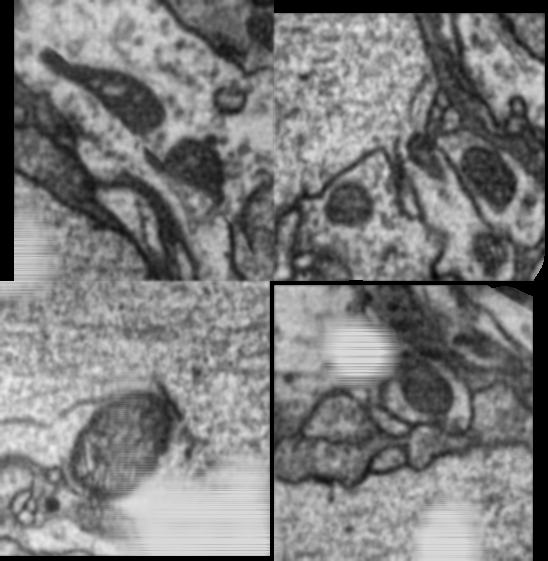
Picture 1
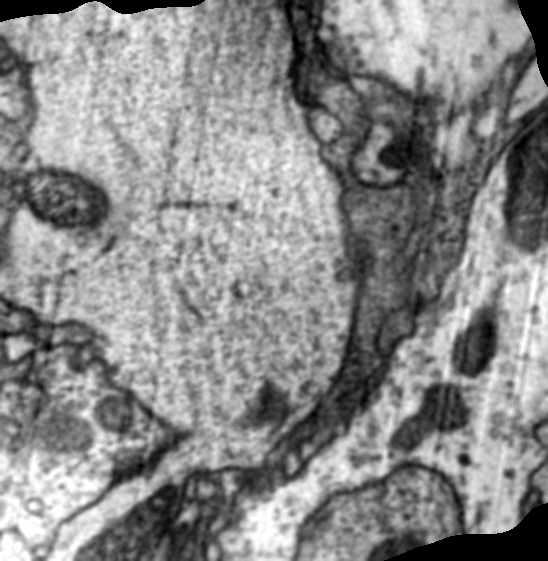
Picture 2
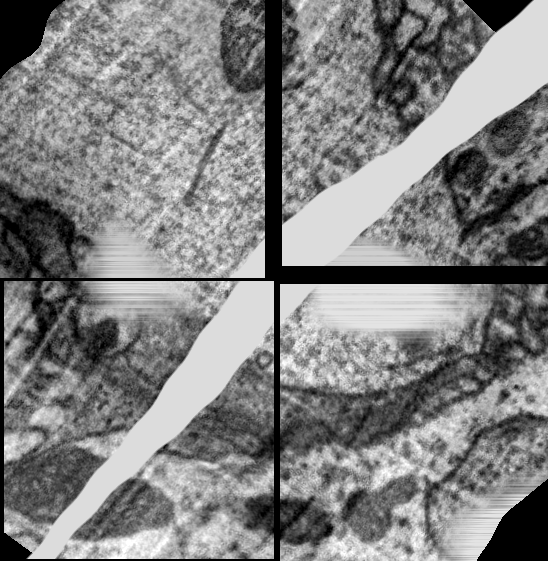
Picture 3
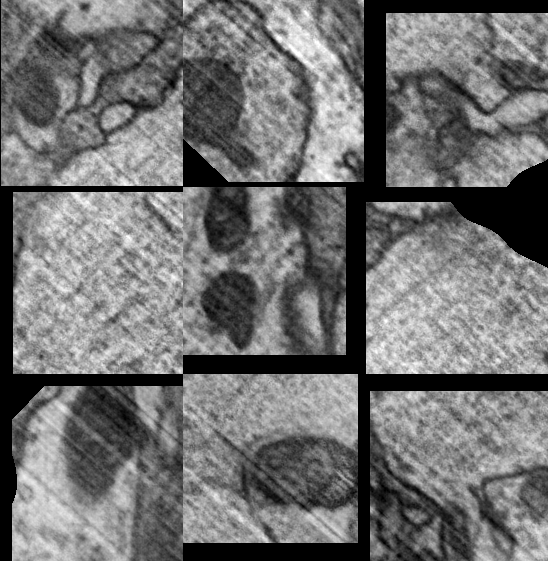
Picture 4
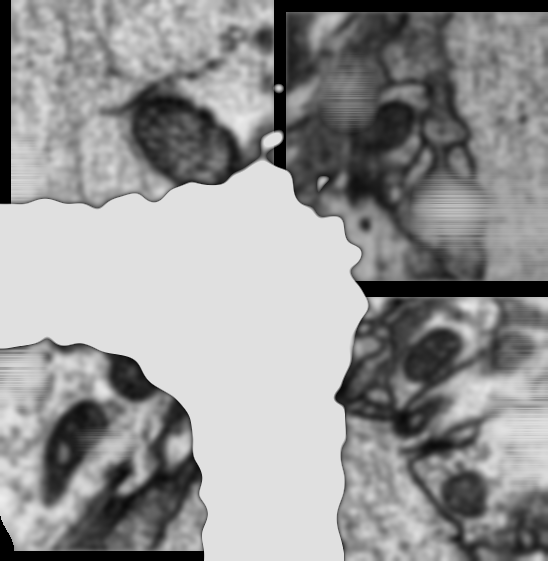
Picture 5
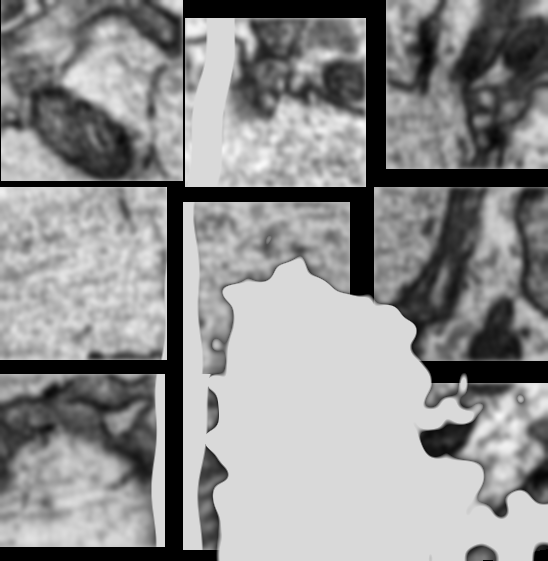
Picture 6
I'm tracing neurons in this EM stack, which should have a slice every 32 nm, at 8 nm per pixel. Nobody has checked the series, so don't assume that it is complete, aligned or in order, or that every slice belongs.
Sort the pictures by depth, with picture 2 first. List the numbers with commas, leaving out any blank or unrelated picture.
2, 3, 6, 4, 5, 1

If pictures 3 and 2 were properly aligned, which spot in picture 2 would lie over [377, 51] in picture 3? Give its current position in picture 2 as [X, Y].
[50, 321]

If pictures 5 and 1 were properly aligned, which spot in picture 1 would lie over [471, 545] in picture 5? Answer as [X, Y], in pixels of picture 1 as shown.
[298, 207]

